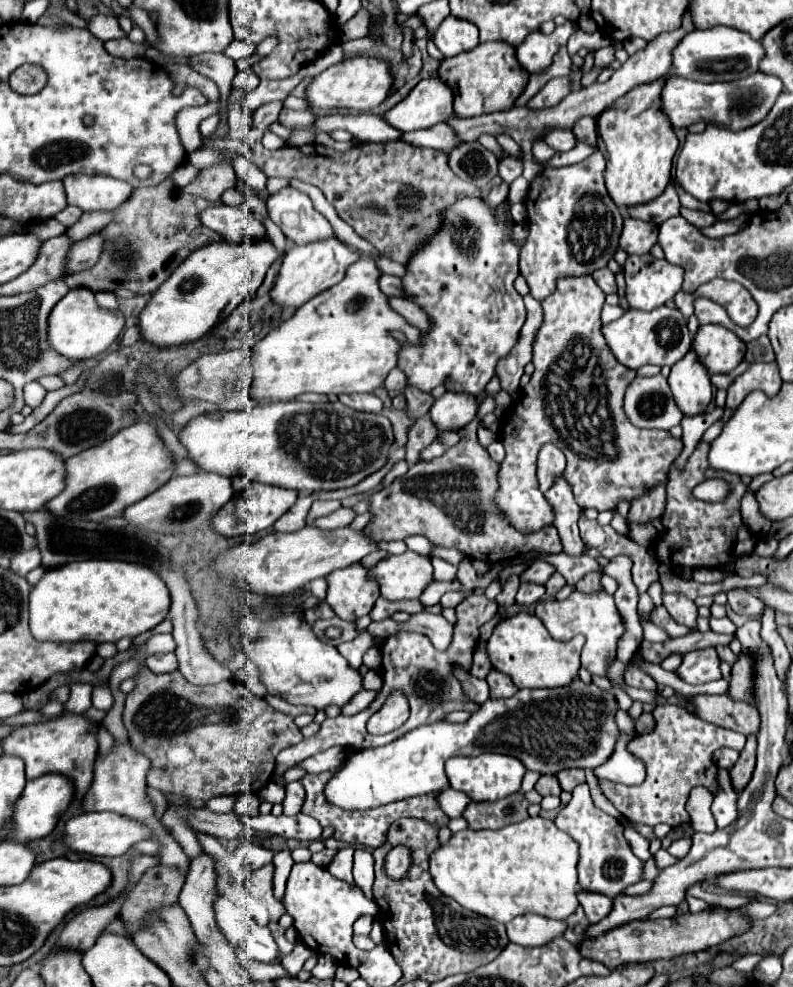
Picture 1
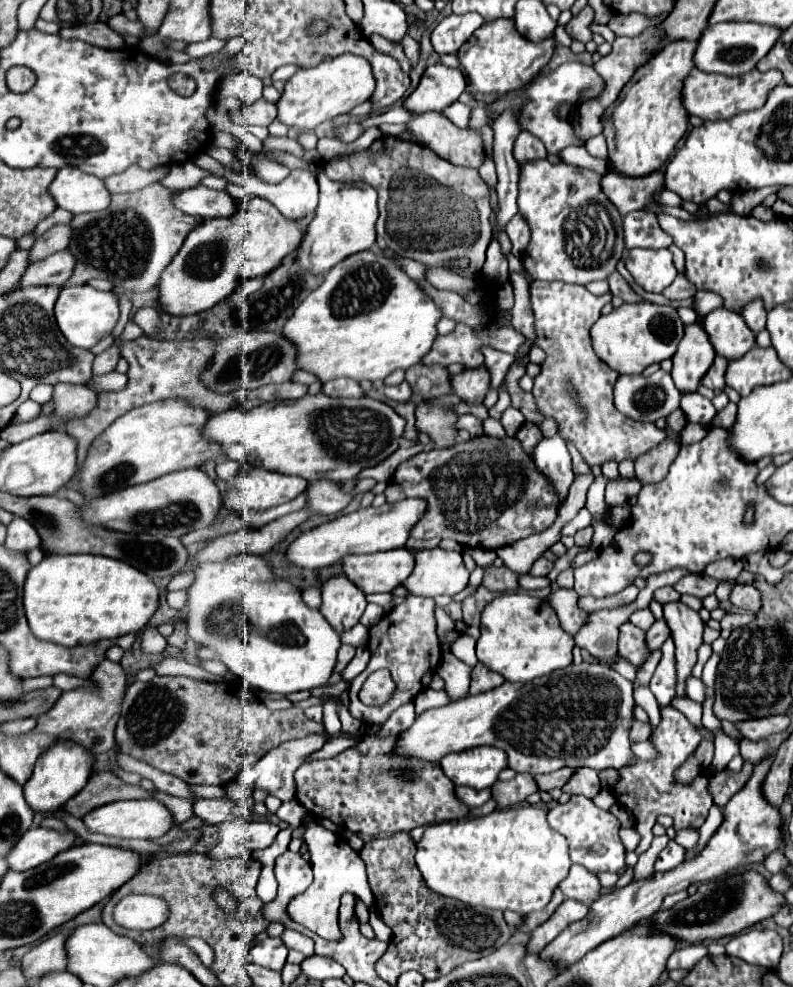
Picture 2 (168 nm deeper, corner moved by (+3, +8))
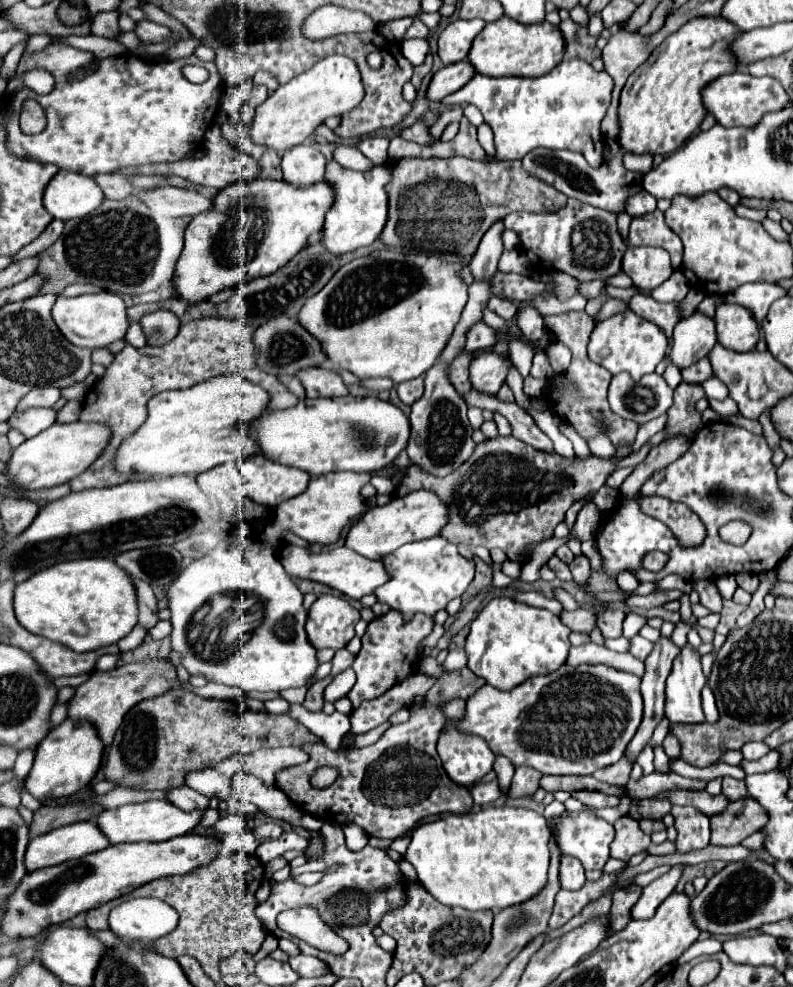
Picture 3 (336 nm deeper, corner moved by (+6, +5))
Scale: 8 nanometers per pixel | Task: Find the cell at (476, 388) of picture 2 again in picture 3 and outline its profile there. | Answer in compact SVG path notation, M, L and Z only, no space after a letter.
M481 352L469 368L473 388L479 392L497 394L499 388L505 384L511 366L513 362L509 360L509 356L501 356L497 352Z

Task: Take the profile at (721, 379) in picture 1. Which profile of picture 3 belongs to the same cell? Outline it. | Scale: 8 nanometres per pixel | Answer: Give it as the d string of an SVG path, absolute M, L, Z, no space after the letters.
M701 358L699 362L695 362L695 364L689 366L689 368L683 368L681 374L683 382L689 382L689 384L703 384L707 378L713 376L711 364L709 364L707 358Z

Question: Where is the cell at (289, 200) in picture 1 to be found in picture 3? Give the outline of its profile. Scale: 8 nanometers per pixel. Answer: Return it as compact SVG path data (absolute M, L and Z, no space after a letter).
M299 144L285 152L283 156L283 178L291 180L295 186L307 186L323 180L327 160L315 148L315 144Z

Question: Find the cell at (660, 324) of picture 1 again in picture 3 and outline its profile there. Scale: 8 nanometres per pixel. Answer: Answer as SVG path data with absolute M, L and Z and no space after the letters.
M623 310L613 314L611 318L595 324L589 342L589 358L607 368L611 374L629 372L631 378L639 380L645 374L655 372L655 366L667 354L667 340L663 340L663 332L655 328L655 324L647 324L647 320L639 320L633 310Z

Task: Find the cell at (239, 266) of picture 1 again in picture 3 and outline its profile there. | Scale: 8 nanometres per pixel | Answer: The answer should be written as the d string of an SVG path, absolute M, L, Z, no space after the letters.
M257 178L251 182L239 180L219 190L219 194L213 198L211 210L197 214L185 230L185 248L181 252L173 278L179 296L189 302L203 302L225 288L233 288L241 282L277 272L301 248L305 248L307 238L313 232L319 232L323 228L327 208L331 208L333 202L335 202L335 190L325 180L311 184L307 188L299 188L287 180Z

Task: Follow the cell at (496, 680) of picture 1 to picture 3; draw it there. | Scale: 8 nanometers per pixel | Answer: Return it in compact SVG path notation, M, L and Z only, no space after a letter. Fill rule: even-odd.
M431 656L421 662L419 670L427 676L435 676L437 682L425 694L423 706L411 708L411 718L407 722L391 726L375 744L365 748L329 750L323 742L301 744L303 750L311 750L311 760L279 770L275 774L277 788L285 792L287 798L303 812L333 824L355 822L363 826L369 836L375 838L399 838L413 830L413 824L431 814L469 812L473 808L473 798L465 786L455 784L447 776L447 772L443 772L441 760L435 752L435 744L447 720L443 716L443 702L449 702L453 698L467 700L485 682L469 672L469 668L463 668L459 672L445 672L443 666L437 664ZM319 766L339 768L337 782L325 790L311 788L309 784L311 774Z

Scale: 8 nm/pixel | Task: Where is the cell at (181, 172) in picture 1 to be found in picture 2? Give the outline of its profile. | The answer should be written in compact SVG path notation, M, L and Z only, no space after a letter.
M132 165L124 173L108 177L106 179L106 187L110 189L110 193L126 193L126 191L142 189L142 187L146 187L150 183L162 181L166 177L166 173L168 173L166 167L156 167L152 171L144 171L138 165Z

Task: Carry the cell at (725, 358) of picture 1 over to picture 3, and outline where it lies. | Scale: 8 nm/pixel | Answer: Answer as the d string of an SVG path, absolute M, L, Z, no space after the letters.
M721 304L715 314L719 342L737 352L749 352L761 338L755 316L739 304Z

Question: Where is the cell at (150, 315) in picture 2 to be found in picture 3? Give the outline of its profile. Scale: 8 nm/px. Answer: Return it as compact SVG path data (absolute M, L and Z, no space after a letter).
M157 310L141 318L147 344L155 344L155 346L163 346L169 340L173 340L173 336L177 336L179 332L179 324L181 324L179 318L169 310Z

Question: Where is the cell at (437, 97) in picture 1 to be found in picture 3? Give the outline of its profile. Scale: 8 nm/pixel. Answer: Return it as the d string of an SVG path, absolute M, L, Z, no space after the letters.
M469 60L449 64L449 66L445 66L443 70L439 70L433 76L427 96L431 100L443 100L445 96L449 96L455 90L463 88L473 76L475 76L475 68L473 68L473 64Z

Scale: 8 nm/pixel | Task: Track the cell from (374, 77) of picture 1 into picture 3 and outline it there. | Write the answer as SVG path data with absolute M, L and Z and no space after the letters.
M329 56L317 62L311 70L279 86L269 98L255 110L253 122L247 130L247 138L269 150L289 150L301 144L307 136L313 136L315 128L329 116L341 116L355 108L363 98L363 84L355 62L347 56Z

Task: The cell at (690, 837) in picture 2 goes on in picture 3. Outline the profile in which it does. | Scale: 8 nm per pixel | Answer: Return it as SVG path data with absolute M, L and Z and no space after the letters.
M621 816L615 822L615 840L611 842L611 858L627 862L631 856L647 852L649 856L661 856L661 854L671 854L675 852L673 842L663 842L663 844L653 844L651 836L645 834L639 828L639 822L633 816Z

